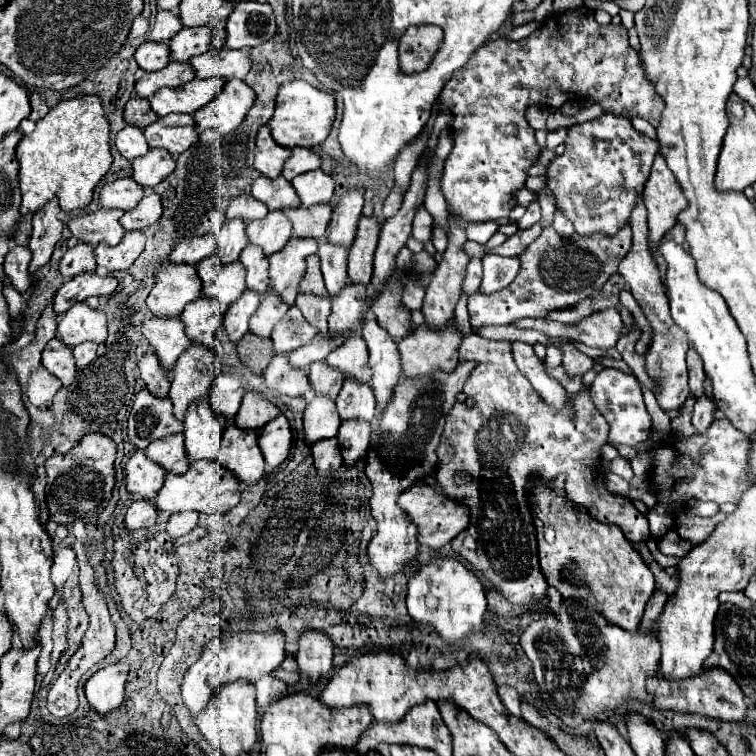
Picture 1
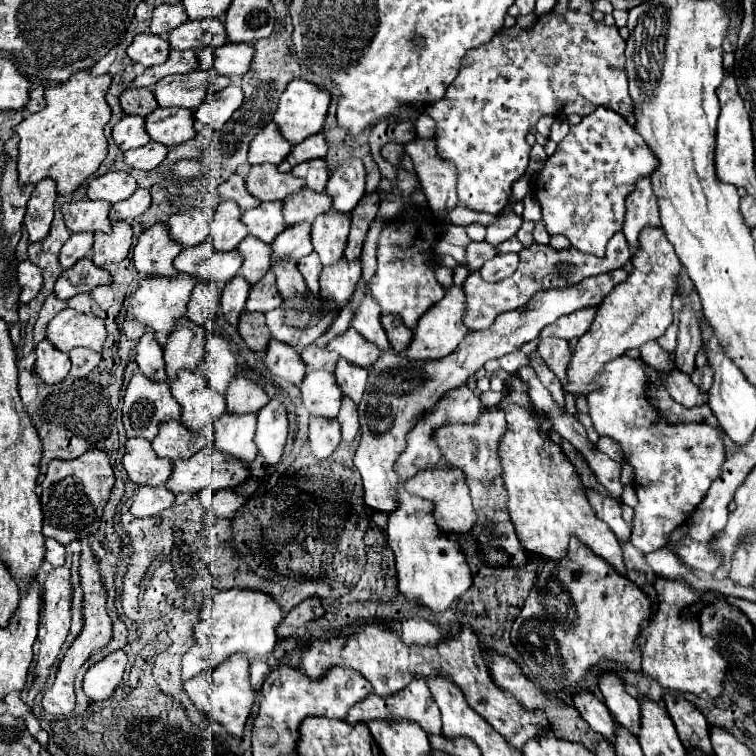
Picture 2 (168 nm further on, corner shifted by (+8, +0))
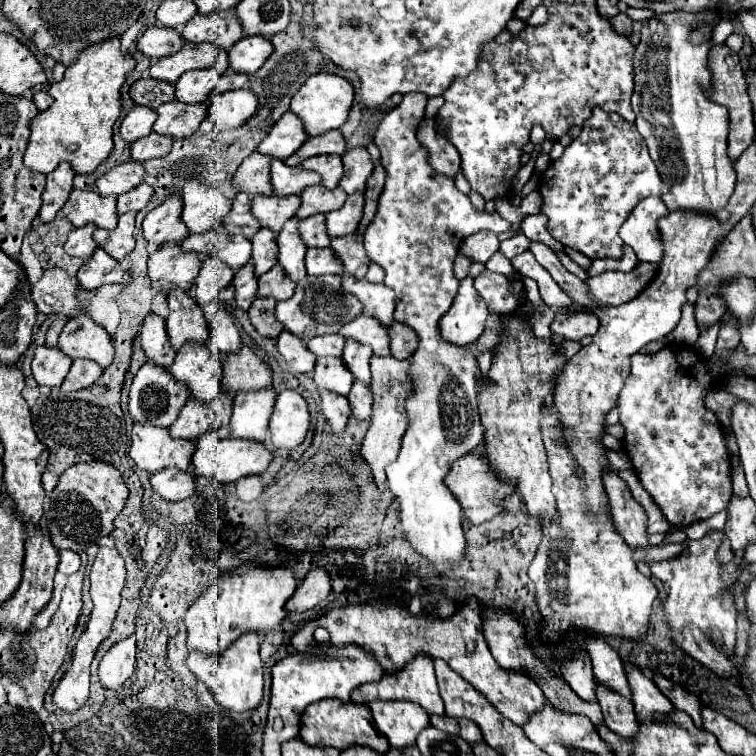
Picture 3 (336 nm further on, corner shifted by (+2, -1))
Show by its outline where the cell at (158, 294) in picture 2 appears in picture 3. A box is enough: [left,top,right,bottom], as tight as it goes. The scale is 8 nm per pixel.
[149,245,201,291]

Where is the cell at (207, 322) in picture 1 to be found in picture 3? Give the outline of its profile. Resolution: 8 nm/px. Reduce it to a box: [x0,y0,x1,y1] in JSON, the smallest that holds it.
[195,257,233,309]

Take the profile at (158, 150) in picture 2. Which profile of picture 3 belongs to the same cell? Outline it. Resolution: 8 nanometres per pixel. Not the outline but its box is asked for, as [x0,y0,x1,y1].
[131,131,171,161]

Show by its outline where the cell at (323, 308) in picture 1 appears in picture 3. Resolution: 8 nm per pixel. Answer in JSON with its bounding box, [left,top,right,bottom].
[277,217,307,281]

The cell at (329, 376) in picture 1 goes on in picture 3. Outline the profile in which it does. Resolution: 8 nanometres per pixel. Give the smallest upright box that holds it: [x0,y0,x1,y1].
[307,335,345,357]

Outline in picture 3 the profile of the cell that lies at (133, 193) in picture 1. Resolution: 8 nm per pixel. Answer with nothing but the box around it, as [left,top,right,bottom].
[95,161,143,197]

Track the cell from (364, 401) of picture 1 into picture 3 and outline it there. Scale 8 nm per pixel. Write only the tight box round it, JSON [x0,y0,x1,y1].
[343,341,371,383]

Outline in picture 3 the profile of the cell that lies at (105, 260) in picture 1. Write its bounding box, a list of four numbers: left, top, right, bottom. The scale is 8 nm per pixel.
[93,213,135,261]

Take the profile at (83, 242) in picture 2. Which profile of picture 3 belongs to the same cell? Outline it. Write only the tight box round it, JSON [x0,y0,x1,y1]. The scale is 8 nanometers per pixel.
[65,223,95,259]

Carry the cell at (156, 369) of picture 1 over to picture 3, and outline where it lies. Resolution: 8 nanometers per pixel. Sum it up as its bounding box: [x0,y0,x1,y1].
[141,313,175,367]

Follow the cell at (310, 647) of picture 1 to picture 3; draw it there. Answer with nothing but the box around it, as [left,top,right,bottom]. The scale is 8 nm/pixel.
[285,567,331,613]

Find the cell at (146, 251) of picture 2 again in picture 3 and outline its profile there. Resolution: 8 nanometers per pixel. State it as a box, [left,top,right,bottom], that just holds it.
[143,191,189,251]

